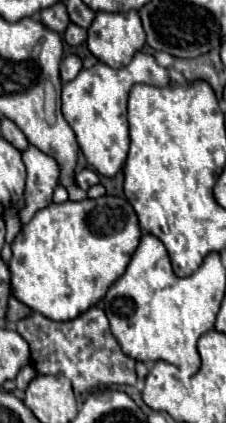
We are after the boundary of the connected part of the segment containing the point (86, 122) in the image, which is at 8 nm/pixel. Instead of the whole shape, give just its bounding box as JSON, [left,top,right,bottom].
[62,51,170,177]

